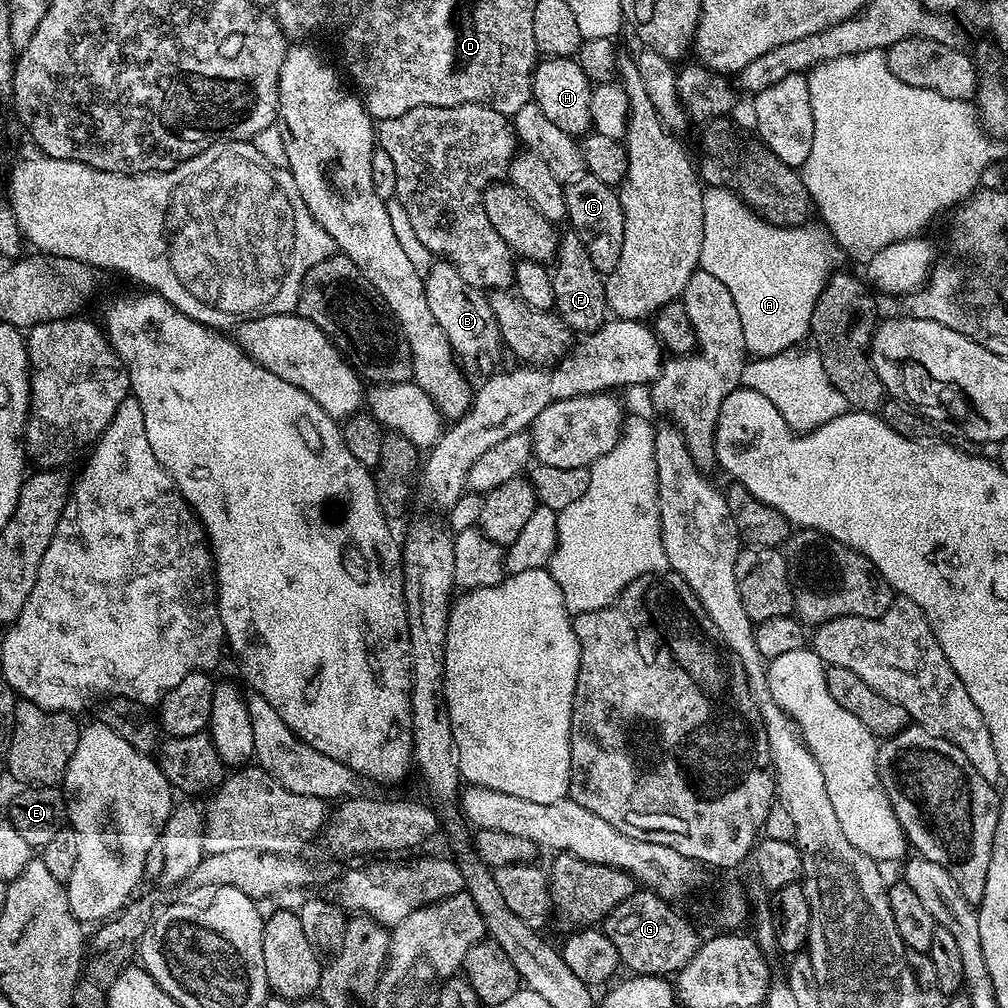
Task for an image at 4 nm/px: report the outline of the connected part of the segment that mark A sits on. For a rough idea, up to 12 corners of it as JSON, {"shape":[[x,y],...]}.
{"shape":[[704,188],[699,267],[753,357],[795,348],[837,271],[827,228]]}

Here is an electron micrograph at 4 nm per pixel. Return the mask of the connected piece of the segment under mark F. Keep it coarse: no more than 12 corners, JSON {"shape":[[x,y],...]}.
{"shape":[[571,228],[557,241],[554,311],[580,336],[608,318],[605,277]]}

